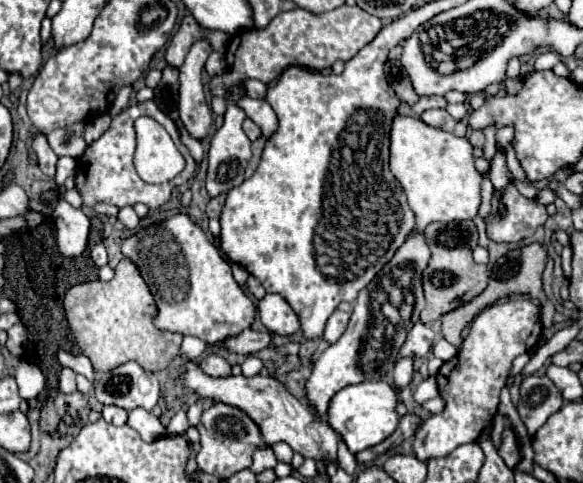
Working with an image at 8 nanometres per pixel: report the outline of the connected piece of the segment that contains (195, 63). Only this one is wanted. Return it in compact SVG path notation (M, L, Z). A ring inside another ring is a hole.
M200 39L190 47L186 61L180 67L180 119L190 137L198 141L202 141L208 135L210 125L214 121L200 83L200 73L210 53L212 45L208 43L208 39Z

